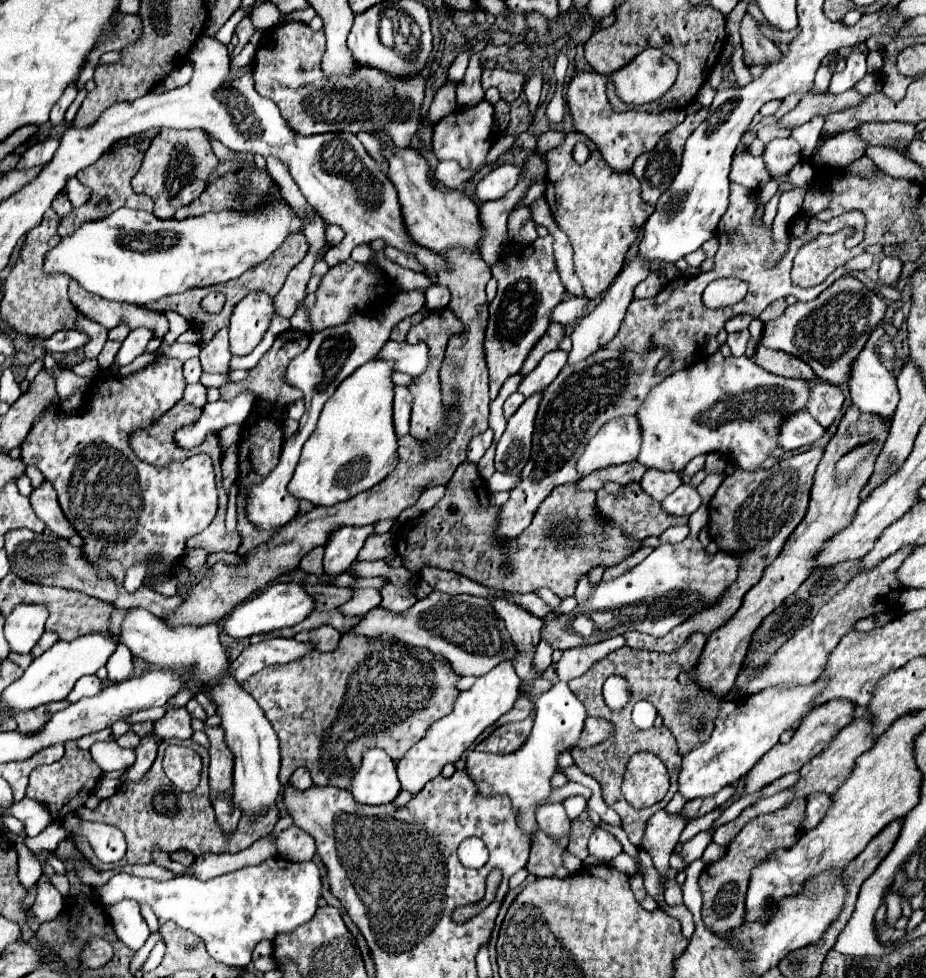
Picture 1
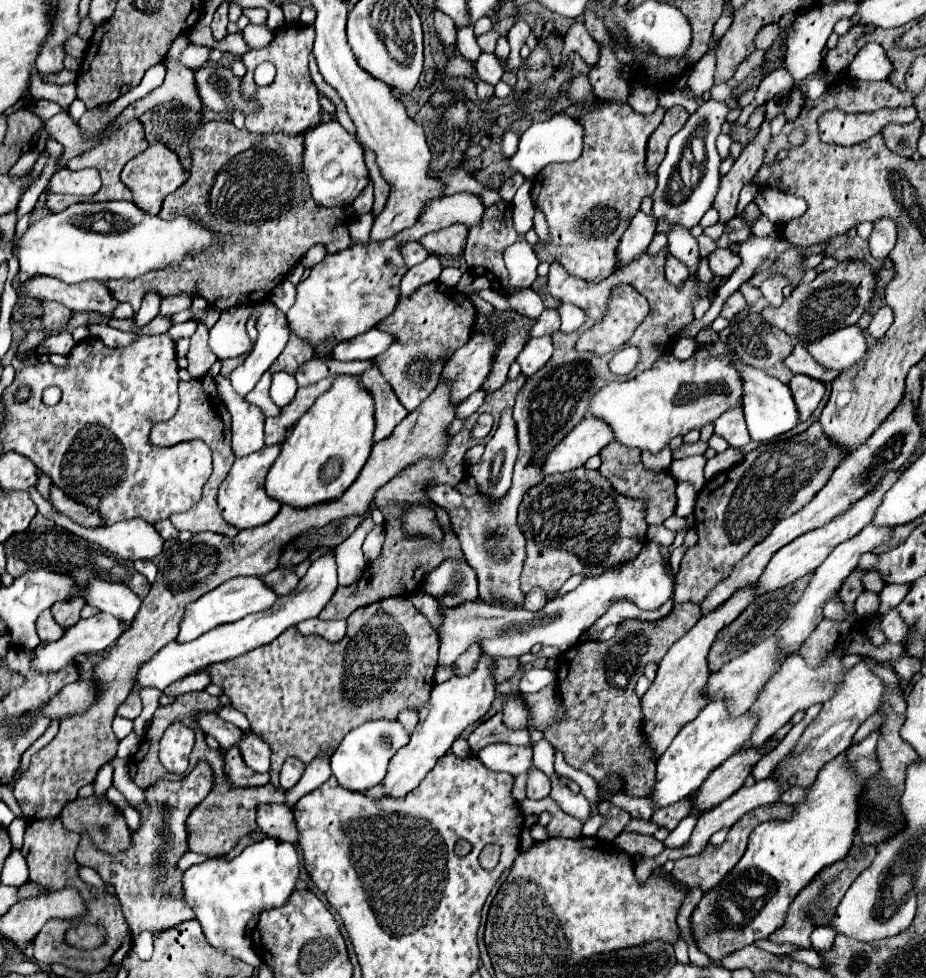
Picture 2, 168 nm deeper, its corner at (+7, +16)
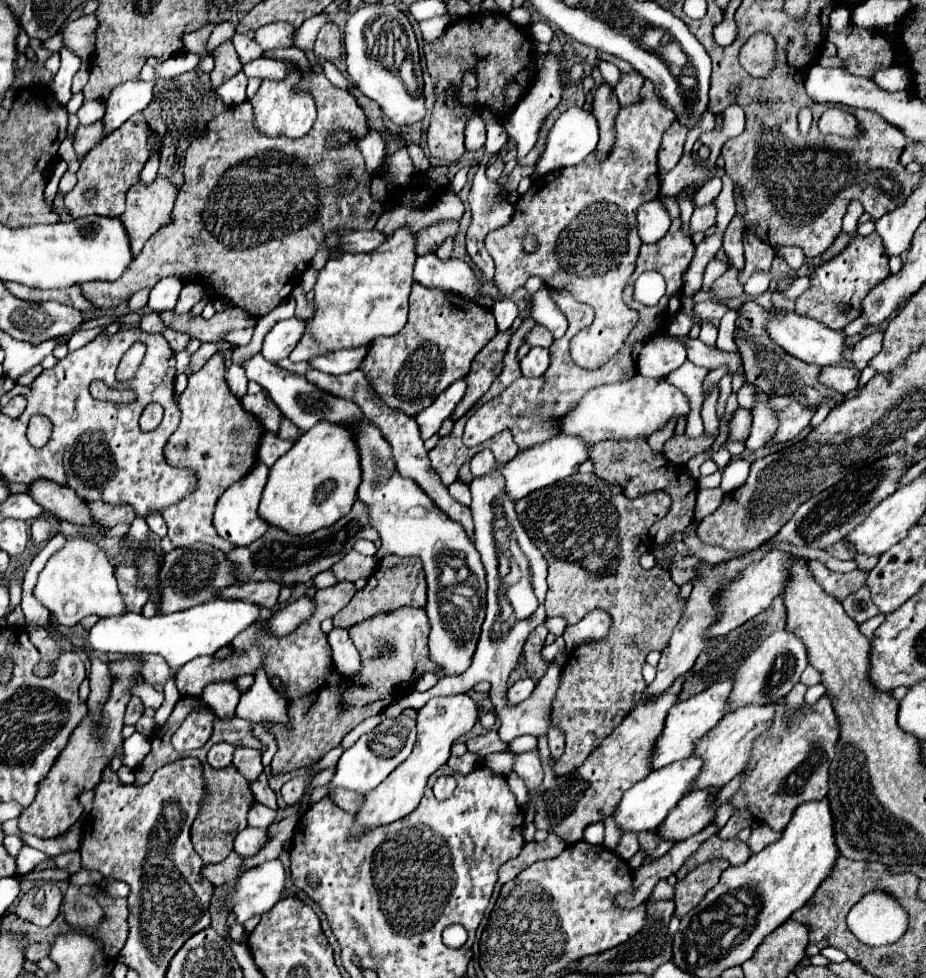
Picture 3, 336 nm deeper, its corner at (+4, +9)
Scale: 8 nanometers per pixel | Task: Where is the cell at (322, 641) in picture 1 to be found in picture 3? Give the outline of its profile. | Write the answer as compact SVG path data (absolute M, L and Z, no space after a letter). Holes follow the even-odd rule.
M334 627L328 635L328 643L334 653L334 665L338 665L338 671L342 675L356 675L360 667L360 655L348 637L348 629L338 629Z

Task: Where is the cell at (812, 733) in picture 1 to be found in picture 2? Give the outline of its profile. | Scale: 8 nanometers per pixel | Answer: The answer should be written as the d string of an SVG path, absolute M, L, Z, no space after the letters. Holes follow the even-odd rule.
M747 748L725 760L719 768L715 768L715 772L711 772L711 776L707 776L703 788L693 794L695 804L691 806L691 812L701 814L705 810L711 810L715 808L715 804L721 804L721 800L737 792L743 786L743 780L751 774L751 768L757 764L757 760L757 748Z

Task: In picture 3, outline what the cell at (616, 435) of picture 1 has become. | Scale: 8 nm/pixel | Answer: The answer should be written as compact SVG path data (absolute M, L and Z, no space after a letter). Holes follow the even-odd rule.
M558 435L538 447L526 449L518 453L510 463L504 465L504 479L506 479L506 493L518 501L526 497L528 493L548 487L556 481L562 481L578 471L578 467L590 459L590 445L580 439L580 437L570 437L570 435Z

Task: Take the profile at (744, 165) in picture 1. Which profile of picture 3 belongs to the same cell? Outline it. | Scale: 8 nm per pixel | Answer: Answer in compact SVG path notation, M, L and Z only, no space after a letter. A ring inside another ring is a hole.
M718 177L710 179L706 185L702 185L702 187L698 189L698 193L696 193L696 197L694 197L694 205L700 207L700 205L706 205L706 203L712 203L712 201L718 197L720 191L722 191L722 181L720 181Z

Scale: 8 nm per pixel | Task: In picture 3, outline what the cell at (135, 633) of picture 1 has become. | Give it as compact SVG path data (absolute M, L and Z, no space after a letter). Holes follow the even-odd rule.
M68 537L66 545L50 557L46 567L38 575L34 597L50 609L54 619L66 627L76 625L82 617L122 617L126 615L124 597L118 591L114 569L106 559L106 553L88 537Z

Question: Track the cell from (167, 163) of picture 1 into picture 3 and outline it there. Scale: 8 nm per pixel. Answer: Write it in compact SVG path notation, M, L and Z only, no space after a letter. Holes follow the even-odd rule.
M158 175L154 179L154 183L144 185L142 181L134 183L128 193L126 193L126 211L122 213L122 223L126 223L126 231L130 235L130 243L134 247L134 255L138 255L138 251L144 247L144 243L150 239L150 235L154 231L158 231L158 227L166 225L170 221L170 211L174 207L176 195L178 195L178 185L174 185L168 177Z

